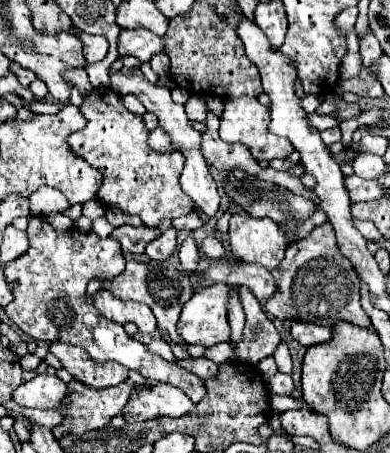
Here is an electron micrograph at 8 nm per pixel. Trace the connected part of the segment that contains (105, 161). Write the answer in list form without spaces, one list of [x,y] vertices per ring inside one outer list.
[[[93,88],[83,98],[83,114],[87,126],[69,136],[69,148],[85,158],[91,166],[99,168],[103,174],[97,200],[105,208],[119,208],[123,214],[139,216],[145,226],[155,228],[161,218],[177,218],[187,214],[195,204],[179,188],[179,174],[183,170],[185,158],[181,152],[157,152],[147,144],[149,130],[145,128],[143,116],[129,112],[123,100],[111,88]]]

